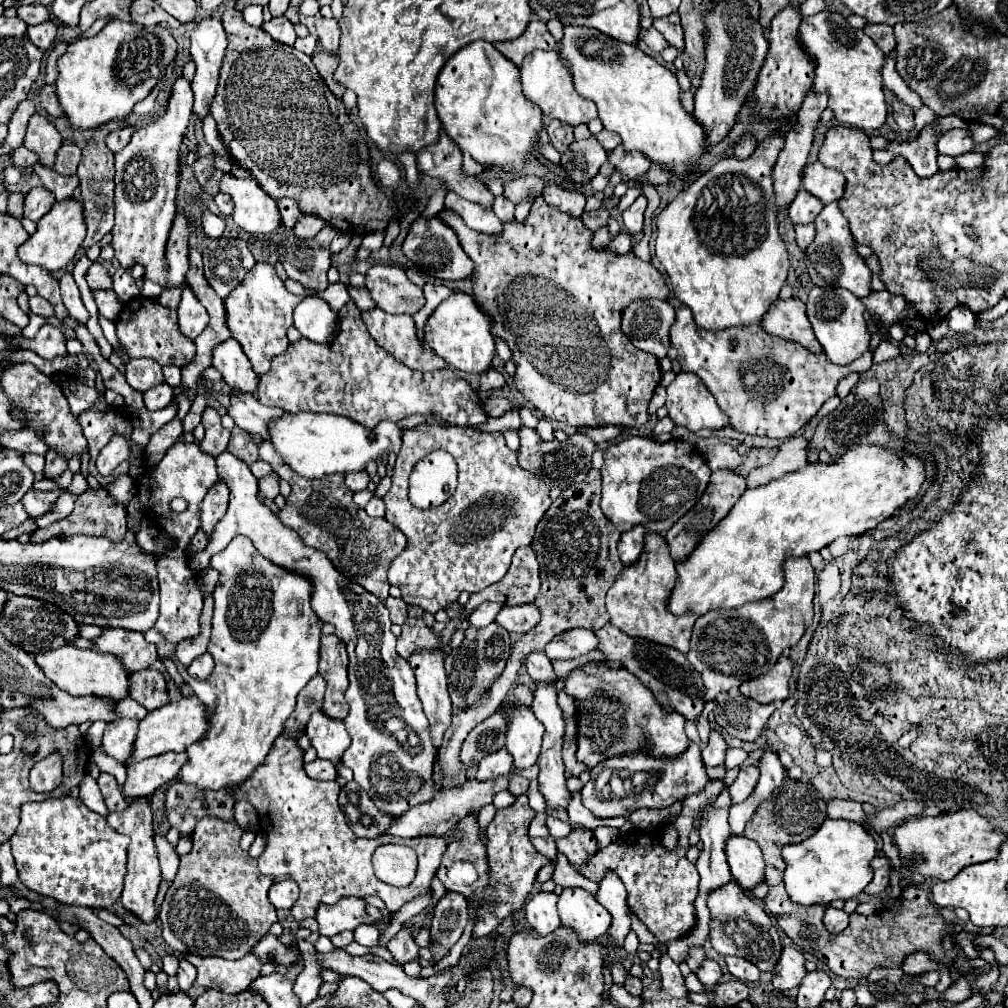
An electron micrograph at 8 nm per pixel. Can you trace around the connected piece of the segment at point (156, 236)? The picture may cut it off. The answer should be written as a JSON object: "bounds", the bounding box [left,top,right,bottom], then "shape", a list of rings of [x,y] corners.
{"bounds":[112,76,192,288],"shape":[[[178,76],[170,98],[166,114],[156,122],[136,130],[132,134],[130,144],[116,154],[116,224],[112,228],[112,248],[116,252],[116,260],[122,268],[132,268],[134,264],[142,264],[146,268],[146,278],[158,282],[162,288],[166,286],[168,268],[164,266],[164,246],[168,238],[168,230],[172,228],[176,216],[176,188],[178,188],[178,160],[180,160],[180,142],[184,138],[184,130],[188,128],[188,120],[192,114],[192,90],[190,82],[184,76]]]}

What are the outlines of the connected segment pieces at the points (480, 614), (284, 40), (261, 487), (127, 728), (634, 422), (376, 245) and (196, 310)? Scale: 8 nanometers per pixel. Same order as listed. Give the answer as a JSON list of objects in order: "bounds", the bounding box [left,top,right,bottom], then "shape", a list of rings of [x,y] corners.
[{"bounds":[468,602,502,628],"shape":[[[484,602],[482,606],[478,606],[478,608],[470,614],[470,618],[468,618],[470,626],[476,626],[476,628],[488,626],[488,624],[496,618],[496,614],[498,614],[500,608],[502,608],[502,606],[496,604],[496,602]]]},{"bounds":[262,16,296,46],"shape":[[[280,16],[280,18],[272,18],[270,22],[264,22],[262,28],[274,38],[278,40],[280,44],[288,44],[288,46],[294,46],[296,42],[296,32],[294,32],[294,26],[292,22],[286,18],[286,16]]]},{"bounds":[258,474,280,498],"shape":[[[270,474],[270,476],[264,476],[258,480],[258,492],[264,496],[264,498],[276,498],[280,494],[280,488],[278,488],[278,476],[276,474]]]},{"bounds":[102,718,138,762],"shape":[[[120,718],[120,722],[106,724],[102,736],[102,750],[118,762],[124,762],[124,758],[128,758],[128,754],[132,752],[132,742],[136,740],[136,726],[138,720],[128,718]]]},{"bounds":[438,196,670,428],"shape":[[[540,196],[532,204],[526,220],[504,222],[502,232],[492,236],[470,230],[454,212],[442,210],[438,218],[456,232],[462,250],[476,264],[472,296],[478,308],[492,318],[492,334],[502,338],[512,350],[516,364],[514,384],[526,400],[544,416],[576,428],[640,428],[648,422],[648,402],[662,372],[656,356],[636,350],[628,338],[624,338],[620,314],[634,298],[668,298],[670,290],[664,276],[650,262],[642,262],[634,252],[620,256],[608,250],[596,250],[592,246],[592,232],[584,228],[578,218],[566,218]]]},{"bounds":[362,232,384,252],"shape":[[[370,232],[370,234],[364,236],[362,246],[368,248],[368,250],[372,250],[372,252],[376,252],[376,250],[382,248],[382,240],[384,240],[384,234],[382,232]]]},{"bounds":[178,286,208,340],"shape":[[[184,286],[182,300],[178,304],[180,334],[190,340],[196,340],[200,336],[200,332],[206,328],[206,324],[208,324],[208,314],[204,314],[204,306],[200,306],[200,302],[196,302],[196,298],[192,298],[192,290],[188,290],[188,286]]]}]

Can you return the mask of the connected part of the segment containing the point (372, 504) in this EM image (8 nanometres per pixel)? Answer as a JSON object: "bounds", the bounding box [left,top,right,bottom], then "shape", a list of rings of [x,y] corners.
{"bounds":[364,496,384,516],"shape":[[[372,496],[372,500],[364,506],[368,516],[384,516],[384,500],[378,496]]]}

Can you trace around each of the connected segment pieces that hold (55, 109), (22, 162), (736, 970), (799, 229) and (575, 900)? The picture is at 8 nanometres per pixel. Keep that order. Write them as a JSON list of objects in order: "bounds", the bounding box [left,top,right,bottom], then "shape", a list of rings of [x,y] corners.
[{"bounds":[40,84,66,118],"shape":[[[46,84],[46,86],[42,88],[42,92],[40,92],[40,98],[42,98],[42,108],[44,108],[50,116],[54,116],[54,118],[64,118],[64,116],[66,116],[52,86]]]},{"bounds":[10,145,38,167],"shape":[[[23,145],[14,150],[10,157],[13,164],[17,167],[26,167],[32,166],[32,164],[38,164],[38,156]]]},{"bounds":[726,956,760,982],"shape":[[[728,956],[726,968],[736,980],[742,980],[742,982],[756,982],[760,978],[760,970],[756,970],[756,966],[752,966],[752,962],[748,962],[744,958]]]},{"bounds":[796,224,814,250],"shape":[[[796,224],[796,242],[804,250],[814,240],[814,224]]]},{"bounds":[558,888,610,942],"shape":[[[566,888],[558,900],[562,926],[574,930],[580,942],[594,942],[610,926],[610,912],[582,888]]]}]

